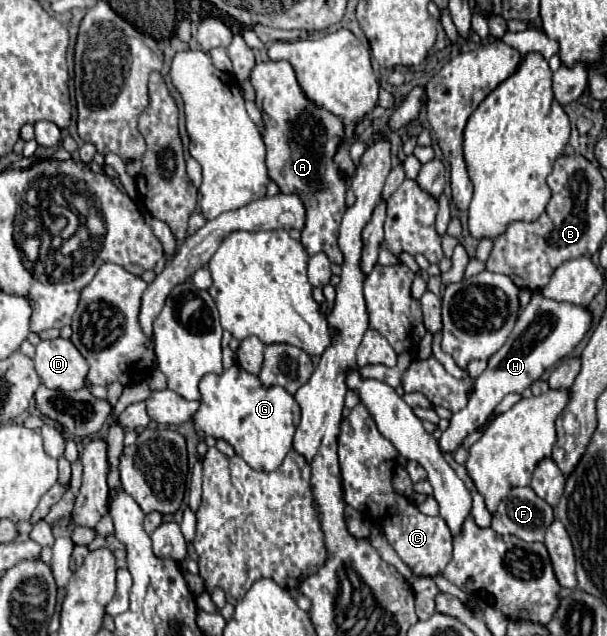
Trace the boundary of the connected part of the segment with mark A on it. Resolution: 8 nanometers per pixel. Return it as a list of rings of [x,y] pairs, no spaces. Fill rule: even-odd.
[[[278,60],[278,62],[260,62],[254,66],[252,74],[250,74],[250,82],[254,86],[256,92],[256,106],[262,112],[262,140],[266,144],[266,168],[268,168],[268,176],[272,182],[278,184],[282,194],[296,194],[306,208],[306,224],[302,228],[302,238],[300,242],[304,244],[304,248],[308,250],[310,256],[324,252],[330,262],[342,266],[344,264],[344,254],[340,254],[337,240],[340,228],[340,220],[346,212],[346,204],[344,204],[344,194],[346,194],[346,180],[344,174],[340,170],[340,166],[336,164],[334,156],[344,140],[344,122],[340,118],[336,118],[332,112],[328,110],[320,110],[300,88],[296,72],[292,68],[292,64],[288,60]]]

